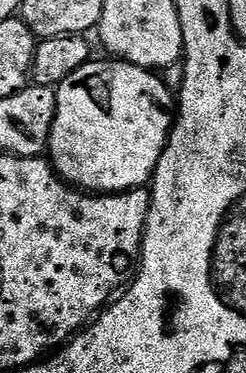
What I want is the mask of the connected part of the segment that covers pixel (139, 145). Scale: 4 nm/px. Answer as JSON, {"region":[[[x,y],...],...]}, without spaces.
{"region":[[[93,59],[88,61],[82,67],[78,67],[78,71],[74,71],[74,75],[70,75],[70,79],[66,79],[60,85],[56,86],[56,114],[54,115],[54,123],[52,124],[52,134],[48,140],[47,152],[52,153],[50,156],[50,164],[69,185],[81,190],[103,195],[106,193],[124,193],[128,189],[138,189],[147,186],[152,180],[153,173],[158,167],[158,159],[162,155],[162,151],[168,142],[168,136],[172,130],[172,122],[174,120],[174,93],[164,86],[163,76],[157,75],[153,70],[143,69],[137,65],[132,65],[128,61],[119,59],[104,59],[108,61],[99,61]]]}

